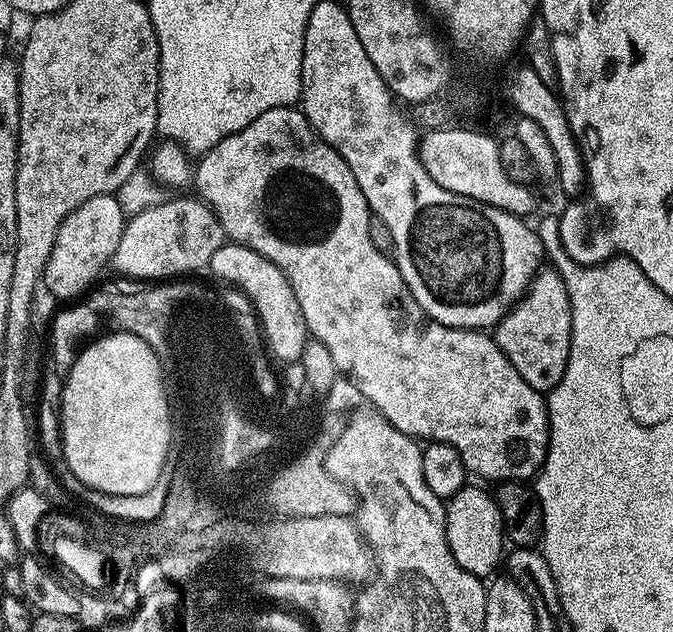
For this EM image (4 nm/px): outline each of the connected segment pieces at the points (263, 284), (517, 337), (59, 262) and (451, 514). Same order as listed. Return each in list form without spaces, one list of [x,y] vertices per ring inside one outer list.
[[[225,242],[215,251],[210,263],[211,270],[218,279],[225,280],[225,285],[235,286],[248,296],[259,317],[267,351],[280,360],[299,361],[310,339],[310,333],[286,274],[282,274],[282,270],[278,270],[278,266],[274,266],[274,262],[267,260],[262,254],[235,242]]]
[[[552,266],[536,273],[527,292],[494,329],[495,342],[502,354],[510,358],[510,366],[514,366],[514,370],[534,386],[534,390],[545,394],[558,386],[558,382],[562,382],[562,374],[566,374],[571,337],[570,294],[566,290],[566,282]]]
[[[115,195],[90,198],[69,214],[60,224],[54,238],[54,250],[50,250],[50,258],[46,262],[42,284],[45,289],[48,287],[49,294],[64,300],[60,302],[72,302],[83,297],[101,279],[100,271],[109,267],[122,238],[125,221],[125,210]]]
[[[466,486],[458,490],[458,494],[454,494],[451,500],[447,501],[444,509],[446,542],[450,546],[450,554],[454,554],[454,562],[458,562],[462,570],[481,578],[488,578],[497,571],[495,568],[499,564],[501,567],[502,557],[506,552],[504,523],[496,505],[495,495],[489,489],[487,492],[484,488],[472,487]]]

